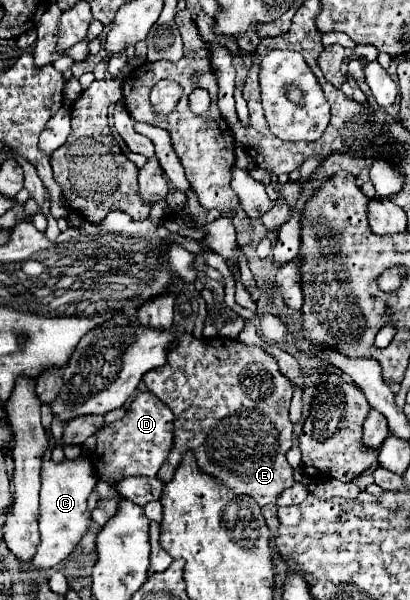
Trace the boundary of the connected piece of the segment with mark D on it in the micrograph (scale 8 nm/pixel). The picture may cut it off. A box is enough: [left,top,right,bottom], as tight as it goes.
[92,391,174,491]

